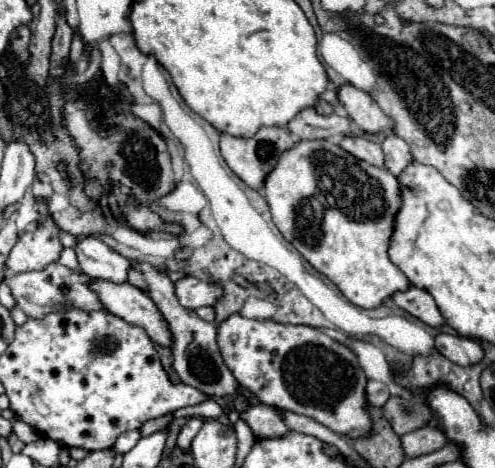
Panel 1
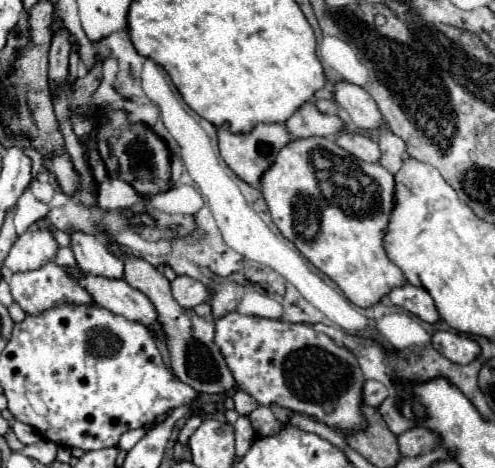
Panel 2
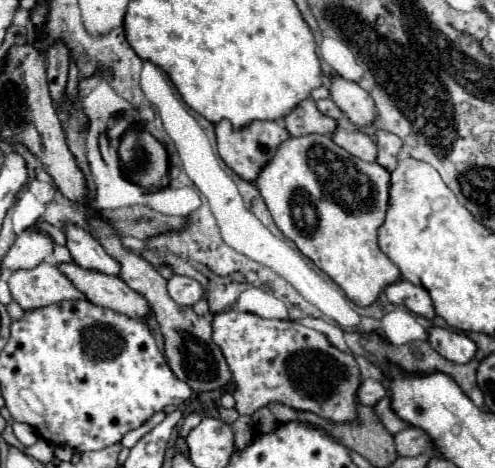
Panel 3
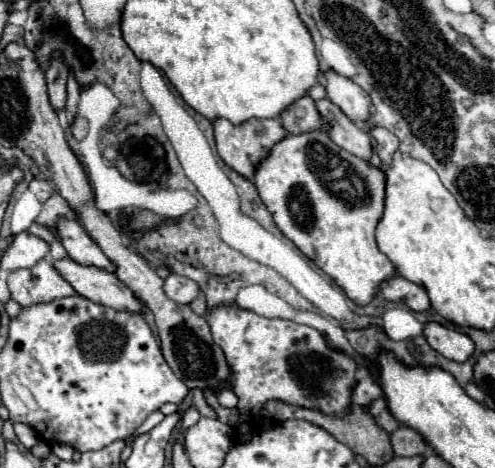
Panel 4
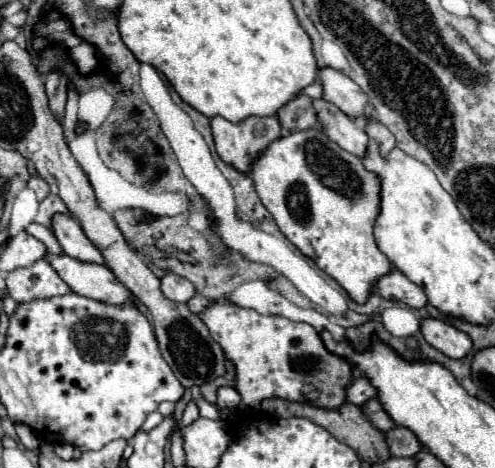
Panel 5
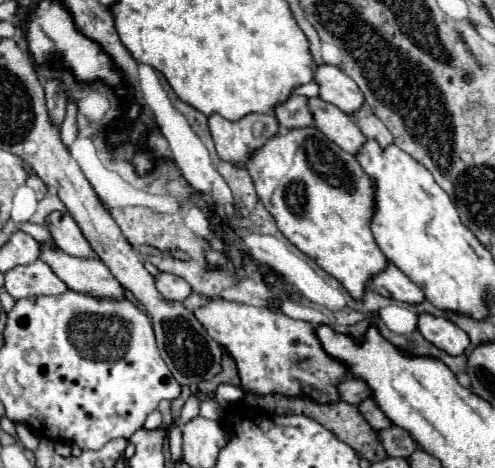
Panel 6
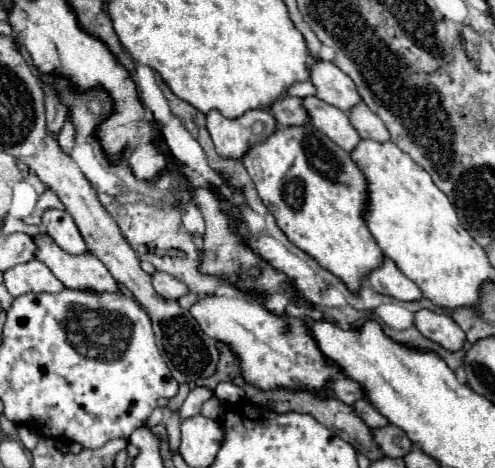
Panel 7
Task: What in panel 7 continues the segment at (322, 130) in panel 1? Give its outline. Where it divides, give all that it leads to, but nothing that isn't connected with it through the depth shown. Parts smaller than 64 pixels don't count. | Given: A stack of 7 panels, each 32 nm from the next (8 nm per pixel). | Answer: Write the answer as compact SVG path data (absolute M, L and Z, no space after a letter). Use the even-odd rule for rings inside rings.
M292 96L278 98L278 100L270 106L270 112L272 112L272 116L276 118L278 126L282 126L282 128L308 122L308 114L306 114L306 110L302 108L302 100L300 100L300 98L292 98Z

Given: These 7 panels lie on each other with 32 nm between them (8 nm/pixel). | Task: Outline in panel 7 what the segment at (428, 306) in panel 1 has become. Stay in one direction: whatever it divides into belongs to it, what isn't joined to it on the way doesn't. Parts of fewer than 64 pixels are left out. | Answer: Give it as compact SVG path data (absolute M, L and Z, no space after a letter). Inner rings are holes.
M384 258L378 268L368 272L366 282L376 292L386 294L386 296L394 296L396 300L418 300L418 298L422 298L420 288L412 280L408 280L390 258Z

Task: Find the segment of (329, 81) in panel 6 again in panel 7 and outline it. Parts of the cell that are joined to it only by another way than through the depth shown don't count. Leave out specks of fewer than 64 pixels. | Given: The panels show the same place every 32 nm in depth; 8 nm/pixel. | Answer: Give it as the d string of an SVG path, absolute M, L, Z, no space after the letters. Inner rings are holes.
M314 60L310 64L310 82L316 86L316 98L340 108L350 110L360 102L356 86L336 64L326 60Z

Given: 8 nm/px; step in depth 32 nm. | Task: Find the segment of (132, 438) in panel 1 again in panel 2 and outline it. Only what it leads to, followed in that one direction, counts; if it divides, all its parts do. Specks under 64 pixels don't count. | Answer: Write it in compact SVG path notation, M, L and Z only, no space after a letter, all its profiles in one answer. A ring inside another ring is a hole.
M142 426L142 428L136 428L136 430L128 430L126 434L122 434L122 438L120 438L120 442L118 442L118 448L130 450L144 434L146 434L146 428L144 428L144 426Z

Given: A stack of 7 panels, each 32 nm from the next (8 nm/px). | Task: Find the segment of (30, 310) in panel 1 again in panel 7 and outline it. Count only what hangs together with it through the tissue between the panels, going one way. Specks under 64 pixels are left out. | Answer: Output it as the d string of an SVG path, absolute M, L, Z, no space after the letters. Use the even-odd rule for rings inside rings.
M40 260L16 264L16 268L6 270L4 284L12 296L20 296L24 292L60 292L64 288L64 284Z

